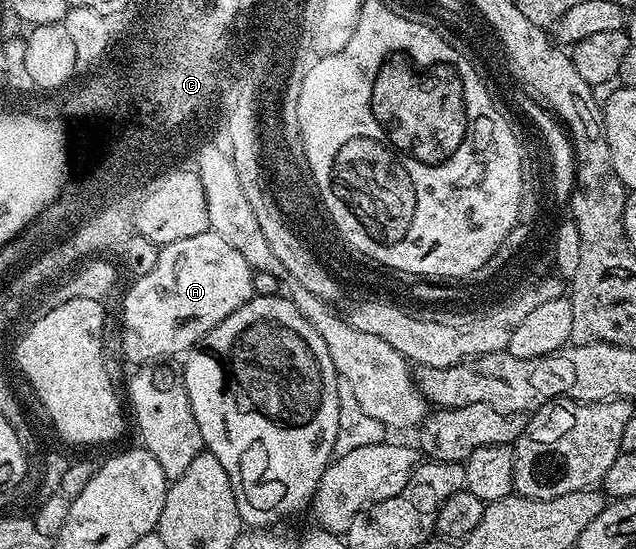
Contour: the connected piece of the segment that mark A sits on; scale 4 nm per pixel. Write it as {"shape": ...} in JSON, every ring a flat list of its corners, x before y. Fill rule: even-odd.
{"shape":[[216,231,197,233,197,237,181,237,181,241,162,244,157,265,149,273,138,276,123,299,123,355,131,365,151,365,163,361,166,355,186,352,204,339,229,313,233,313,252,298,253,269]]}

